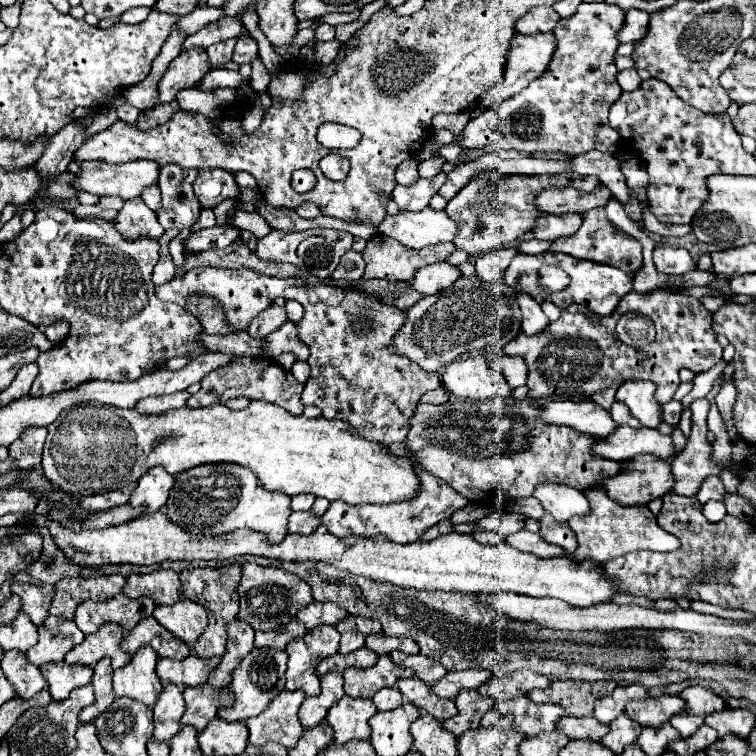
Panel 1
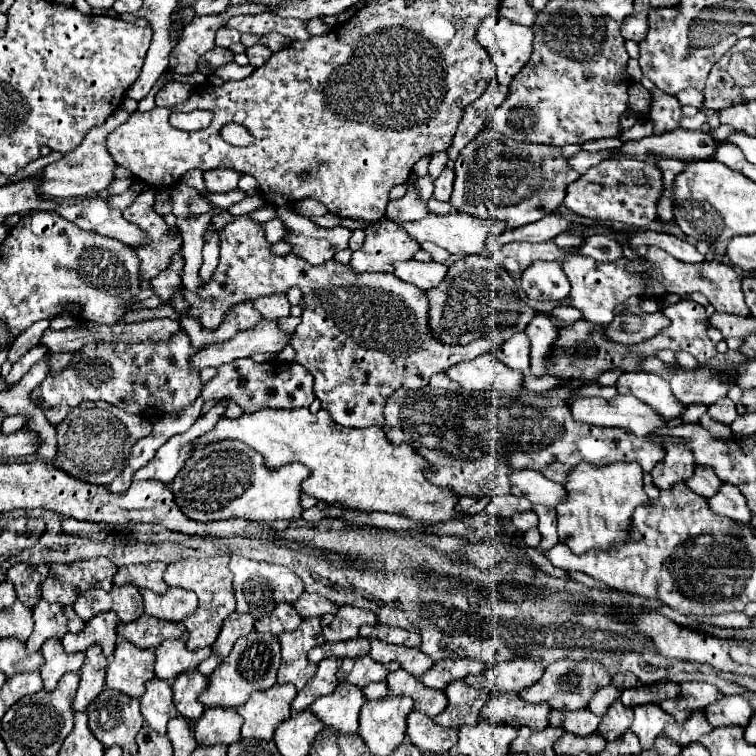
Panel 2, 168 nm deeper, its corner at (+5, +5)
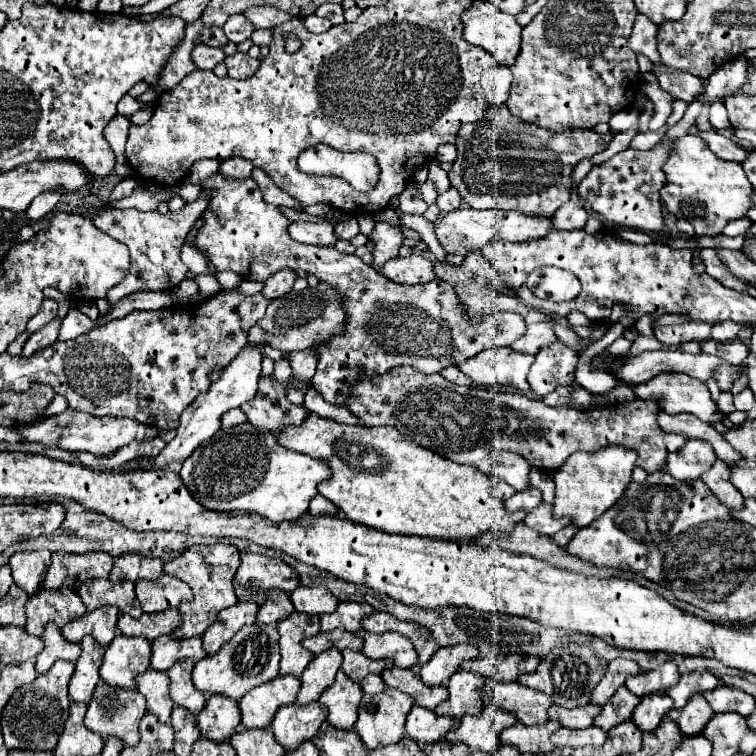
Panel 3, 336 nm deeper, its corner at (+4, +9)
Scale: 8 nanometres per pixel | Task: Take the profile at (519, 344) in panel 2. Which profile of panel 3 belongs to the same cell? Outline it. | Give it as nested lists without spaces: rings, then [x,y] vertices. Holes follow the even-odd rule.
[[[533,323],[527,327],[527,333],[511,345],[511,349],[527,355],[537,355],[543,347],[551,345],[557,339],[551,323]]]

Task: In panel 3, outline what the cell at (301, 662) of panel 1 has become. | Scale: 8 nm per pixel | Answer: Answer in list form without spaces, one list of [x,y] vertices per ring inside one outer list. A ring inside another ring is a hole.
[[[293,611],[293,615],[277,623],[277,631],[281,645],[281,675],[299,677],[307,669],[307,665],[315,659],[315,655],[307,651],[301,645],[301,641],[307,635],[319,633],[319,617]]]

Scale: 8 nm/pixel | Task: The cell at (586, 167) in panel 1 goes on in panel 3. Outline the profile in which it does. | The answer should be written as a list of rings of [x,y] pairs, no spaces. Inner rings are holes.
[[[701,131],[699,137],[705,139],[705,143],[711,147],[711,151],[715,151],[715,155],[719,155],[725,161],[735,161],[735,163],[743,163],[743,159],[747,159],[749,151],[735,145],[731,139],[713,133],[713,131]]]

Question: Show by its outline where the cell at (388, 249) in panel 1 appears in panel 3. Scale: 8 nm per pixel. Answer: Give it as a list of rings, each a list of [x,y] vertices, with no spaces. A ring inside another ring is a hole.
[[[377,221],[369,239],[373,239],[373,243],[375,243],[373,269],[379,271],[385,261],[397,257],[399,247],[401,247],[401,241],[403,241],[403,233],[401,233],[399,227],[391,227],[387,223]]]

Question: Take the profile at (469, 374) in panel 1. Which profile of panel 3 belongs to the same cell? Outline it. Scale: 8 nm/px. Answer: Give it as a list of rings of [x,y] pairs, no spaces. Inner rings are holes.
[[[495,347],[467,359],[459,369],[477,385],[509,385],[525,393],[529,391],[527,373],[533,361],[533,355],[523,355],[509,347]]]

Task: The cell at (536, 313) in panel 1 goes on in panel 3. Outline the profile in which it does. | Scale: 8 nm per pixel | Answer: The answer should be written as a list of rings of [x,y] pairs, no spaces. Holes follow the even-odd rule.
[[[561,341],[541,349],[527,377],[535,397],[543,399],[561,385],[573,385],[577,359],[579,355]]]

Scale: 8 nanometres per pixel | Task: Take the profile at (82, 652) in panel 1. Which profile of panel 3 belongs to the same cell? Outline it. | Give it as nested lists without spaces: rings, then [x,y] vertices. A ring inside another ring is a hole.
[[[105,605],[63,625],[61,633],[67,641],[75,641],[75,643],[79,643],[85,635],[93,635],[103,647],[107,647],[115,637],[117,617],[119,617],[119,611],[111,605]]]

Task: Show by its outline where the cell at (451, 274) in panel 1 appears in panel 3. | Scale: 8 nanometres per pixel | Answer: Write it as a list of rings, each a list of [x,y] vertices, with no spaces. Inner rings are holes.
[[[421,255],[389,259],[381,267],[379,273],[401,285],[419,285],[419,283],[429,283],[431,279],[435,279],[433,263]]]

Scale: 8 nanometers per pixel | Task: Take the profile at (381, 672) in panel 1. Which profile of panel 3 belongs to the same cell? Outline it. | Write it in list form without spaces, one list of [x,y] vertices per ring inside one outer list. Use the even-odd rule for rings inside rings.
[[[343,651],[343,665],[341,665],[343,673],[353,679],[355,683],[359,683],[365,675],[369,673],[381,673],[385,669],[385,661],[373,661],[369,657],[365,657],[361,651]]]

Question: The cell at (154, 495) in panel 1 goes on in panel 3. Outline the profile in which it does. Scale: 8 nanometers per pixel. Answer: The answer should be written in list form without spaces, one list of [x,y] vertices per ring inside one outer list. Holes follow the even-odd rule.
[[[247,343],[247,347],[243,347],[243,351],[239,351],[239,355],[221,371],[219,379],[203,395],[199,395],[199,399],[195,399],[195,403],[191,403],[187,411],[183,411],[181,423],[177,427],[177,437],[171,443],[167,443],[167,447],[159,453],[159,457],[155,457],[157,469],[167,467],[173,461],[185,461],[195,447],[199,447],[205,439],[209,439],[221,427],[219,419],[225,411],[237,409],[255,397],[257,383],[261,377],[261,361],[265,357],[263,355],[265,347],[267,343]]]

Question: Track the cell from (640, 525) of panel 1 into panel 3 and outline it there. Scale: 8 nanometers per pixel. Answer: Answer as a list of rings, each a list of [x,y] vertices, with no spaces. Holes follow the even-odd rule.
[[[611,445],[603,447],[595,453],[575,453],[569,455],[569,459],[555,471],[553,481],[557,485],[557,495],[553,503],[553,515],[559,517],[573,517],[573,525],[587,527],[591,521],[601,517],[609,507],[615,505],[615,501],[623,495],[627,485],[631,483],[631,471],[635,467],[637,453],[623,447],[623,445]]]

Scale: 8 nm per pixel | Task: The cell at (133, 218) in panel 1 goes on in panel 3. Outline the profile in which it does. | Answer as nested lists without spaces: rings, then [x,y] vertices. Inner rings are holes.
[[[203,189],[203,195],[199,195],[201,199],[195,199],[195,203],[185,203],[185,207],[177,213],[173,211],[141,213],[137,209],[111,209],[111,211],[101,211],[93,217],[95,227],[99,227],[103,233],[111,235],[119,243],[127,245],[131,255],[131,267],[125,279],[115,287],[111,287],[111,291],[107,291],[109,305],[115,305],[119,299],[137,291],[171,291],[185,279],[189,269],[181,261],[179,253],[193,223],[207,209],[211,195],[213,193],[209,189]]]

